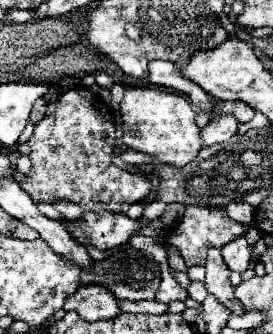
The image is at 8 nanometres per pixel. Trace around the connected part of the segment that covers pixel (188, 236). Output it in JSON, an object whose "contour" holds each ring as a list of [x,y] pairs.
{"contour":[[[189,205],[183,219],[169,233],[167,243],[181,253],[187,267],[193,267],[193,265],[205,265],[207,247],[211,245],[211,241],[233,241],[233,239],[241,237],[245,231],[247,231],[247,227],[229,219],[225,209],[203,209],[203,207]]]}

